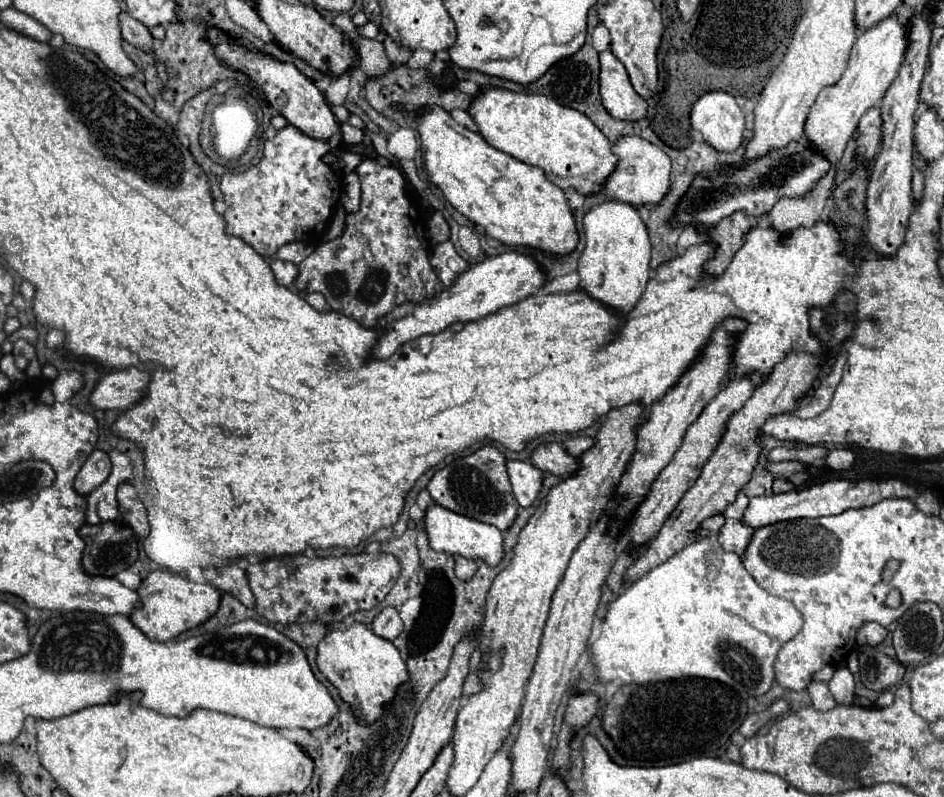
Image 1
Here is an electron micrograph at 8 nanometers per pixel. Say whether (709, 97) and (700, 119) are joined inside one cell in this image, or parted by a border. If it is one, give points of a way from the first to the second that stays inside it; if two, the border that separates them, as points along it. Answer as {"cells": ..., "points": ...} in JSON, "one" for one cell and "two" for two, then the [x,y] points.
{"cells":"one","points":[[703,108]]}

